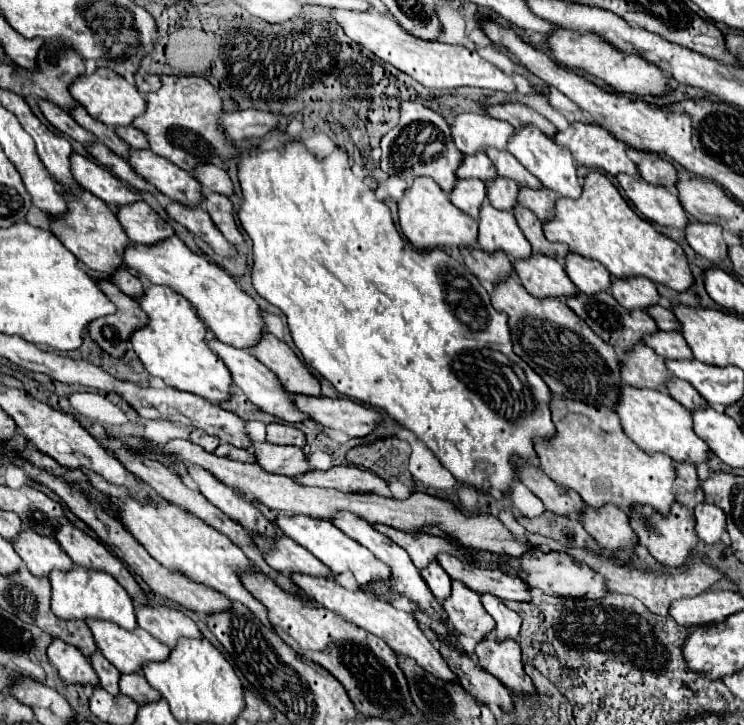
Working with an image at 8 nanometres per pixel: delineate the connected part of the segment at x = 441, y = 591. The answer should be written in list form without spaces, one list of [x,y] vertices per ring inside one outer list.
[[[431,562],[427,568],[423,568],[421,576],[423,576],[425,584],[429,584],[431,592],[437,598],[445,600],[451,594],[451,578],[447,576],[447,572],[437,562]]]

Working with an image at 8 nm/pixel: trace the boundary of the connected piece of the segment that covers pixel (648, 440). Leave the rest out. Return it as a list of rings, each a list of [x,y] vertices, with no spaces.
[[[623,384],[619,392],[619,404],[615,406],[615,412],[619,414],[623,432],[639,444],[649,454],[661,452],[673,458],[675,462],[691,462],[701,464],[707,462],[709,446],[693,432],[691,428],[691,412],[683,408],[677,400],[673,400],[669,394],[651,390],[651,388],[631,388],[629,384]]]

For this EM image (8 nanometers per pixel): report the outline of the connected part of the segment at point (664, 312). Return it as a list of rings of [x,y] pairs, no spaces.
[[[655,304],[651,308],[645,308],[647,314],[651,314],[651,318],[655,318],[655,324],[659,330],[677,330],[677,318],[673,316],[671,310]]]

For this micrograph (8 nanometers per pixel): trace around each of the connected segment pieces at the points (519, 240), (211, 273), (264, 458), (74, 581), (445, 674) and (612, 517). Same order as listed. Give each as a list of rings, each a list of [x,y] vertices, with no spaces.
[[[487,200],[479,210],[479,244],[487,252],[505,250],[511,260],[529,258],[533,252],[515,216],[511,212],[495,210]]]
[[[177,236],[163,240],[155,246],[133,244],[125,250],[123,258],[135,274],[147,278],[151,284],[169,286],[171,290],[185,296],[221,342],[245,350],[255,348],[255,344],[259,344],[265,332],[265,322],[261,318],[263,310],[259,308],[259,304],[235,282],[231,274],[209,262],[203,254],[191,252]]]
[[[255,442],[251,448],[253,456],[257,458],[257,464],[265,468],[267,472],[285,474],[285,476],[297,476],[311,470],[305,454],[297,446],[277,446],[269,442]]]
[[[73,566],[67,572],[51,570],[49,580],[51,580],[51,610],[57,618],[61,620],[99,618],[99,620],[115,622],[127,630],[137,628],[133,600],[111,574],[101,570],[87,570],[83,566]]]
[[[291,576],[291,580],[309,596],[313,598],[317,604],[337,612],[339,616],[347,618],[349,622],[357,624],[359,628],[375,634],[377,638],[385,640],[389,644],[391,650],[395,650],[401,656],[409,656],[413,658],[417,664],[421,664],[427,672],[431,672],[433,676],[439,676],[443,680],[449,682],[457,682],[457,676],[449,670],[447,662],[443,660],[443,656],[439,654],[439,650],[433,646],[431,640],[427,640],[427,636],[423,636],[423,632],[419,630],[417,622],[413,620],[413,616],[409,612],[397,610],[393,608],[389,602],[379,600],[379,598],[371,598],[367,596],[363,590],[347,590],[341,584],[337,584],[335,580],[315,580],[315,576]]]
[[[609,504],[607,508],[583,508],[581,524],[597,540],[597,544],[607,550],[617,550],[619,546],[629,548],[637,544],[637,536],[621,508],[611,508]]]

